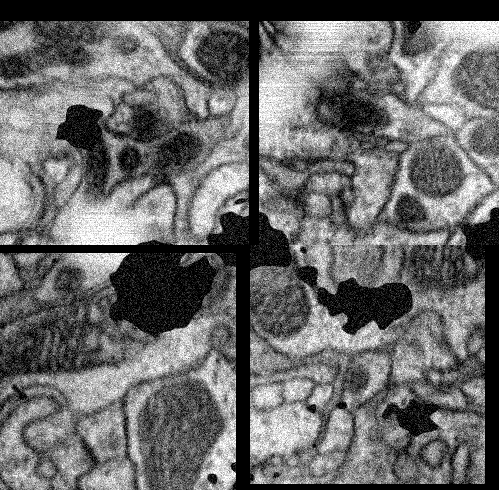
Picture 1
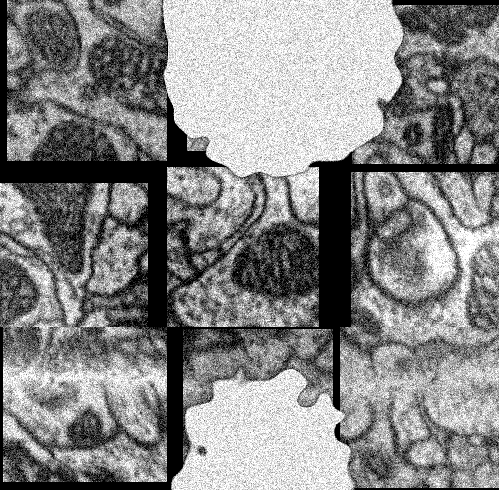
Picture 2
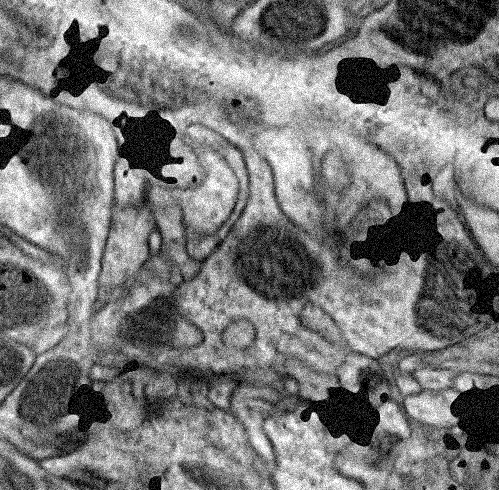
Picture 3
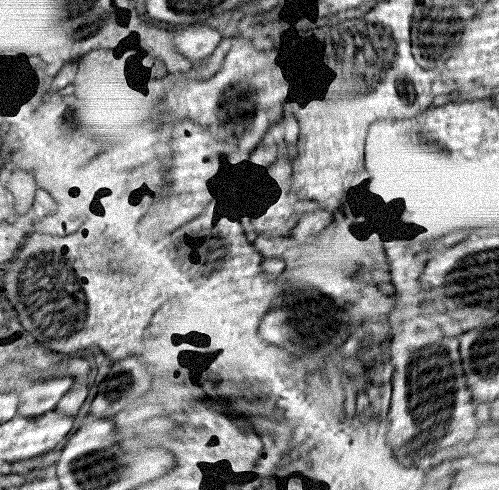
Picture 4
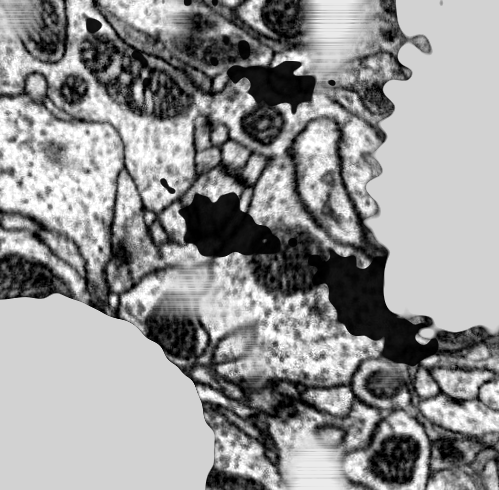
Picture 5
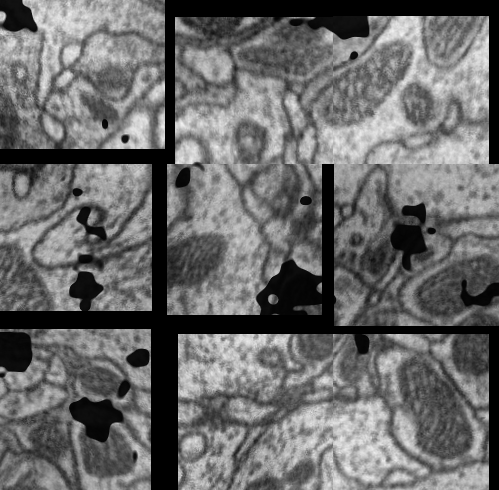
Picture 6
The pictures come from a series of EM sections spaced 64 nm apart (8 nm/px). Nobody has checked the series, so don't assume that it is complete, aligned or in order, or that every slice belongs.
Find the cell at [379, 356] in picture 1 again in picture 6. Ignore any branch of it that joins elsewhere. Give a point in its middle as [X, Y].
[103, 384]

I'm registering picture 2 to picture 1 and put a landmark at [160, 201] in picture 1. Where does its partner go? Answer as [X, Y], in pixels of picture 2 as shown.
[380, 180]

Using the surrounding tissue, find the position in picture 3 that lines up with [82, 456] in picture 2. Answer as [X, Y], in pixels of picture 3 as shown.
[69, 462]

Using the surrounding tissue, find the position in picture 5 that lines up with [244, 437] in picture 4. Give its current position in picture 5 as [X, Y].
[285, 424]

